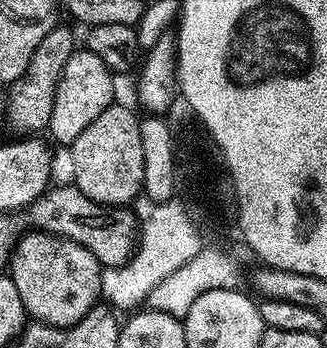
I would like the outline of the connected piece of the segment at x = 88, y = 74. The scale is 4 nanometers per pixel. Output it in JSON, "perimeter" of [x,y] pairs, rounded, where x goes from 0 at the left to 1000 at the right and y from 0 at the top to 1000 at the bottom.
{"perimeter":[[[263,138],[232,141],[229,155],[211,161],[211,184],[199,184],[174,241],[150,385],[193,414],[235,402],[235,391],[248,391],[248,379],[260,379],[260,368],[272,368],[272,356],[284,356],[284,345],[355,290],[349,230],[346,204],[309,161]]]}

